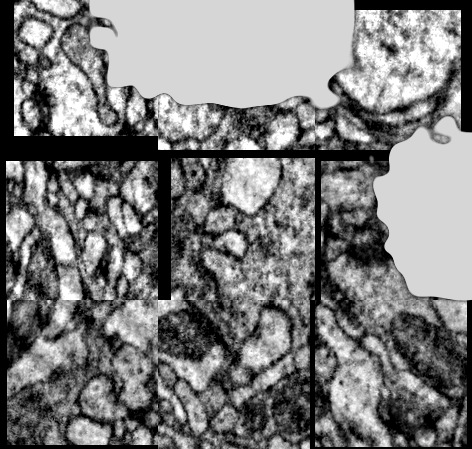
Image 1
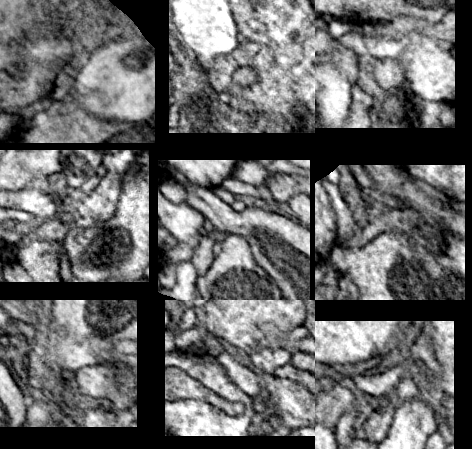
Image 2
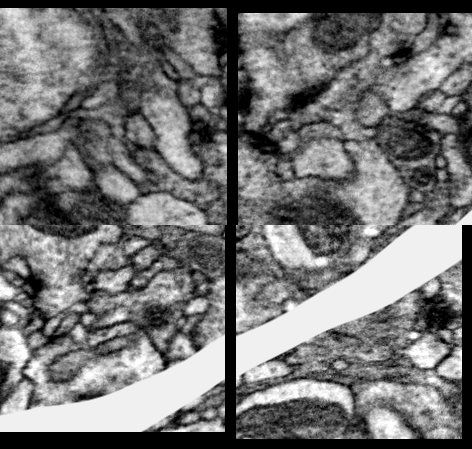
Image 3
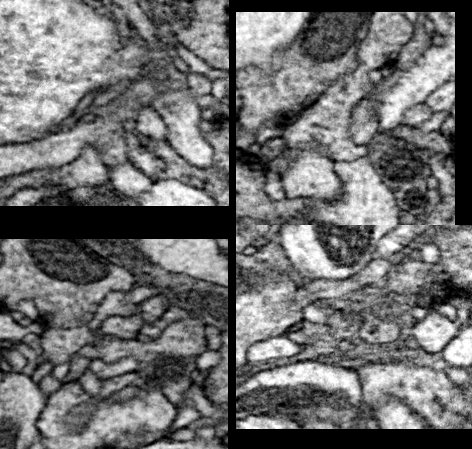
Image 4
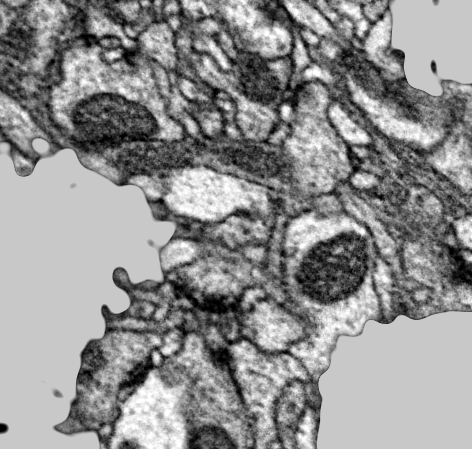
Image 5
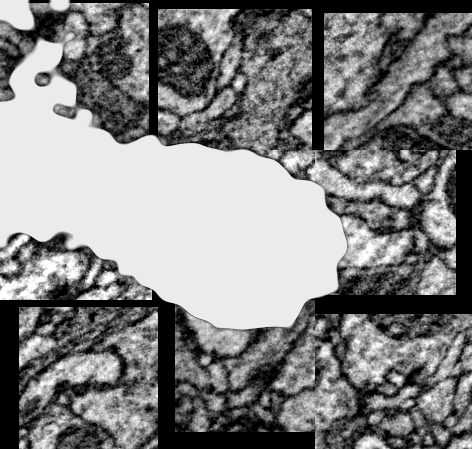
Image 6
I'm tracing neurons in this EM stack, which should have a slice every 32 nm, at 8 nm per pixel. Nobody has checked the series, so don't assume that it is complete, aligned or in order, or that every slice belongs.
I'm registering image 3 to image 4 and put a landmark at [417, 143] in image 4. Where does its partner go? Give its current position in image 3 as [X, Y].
[428, 125]

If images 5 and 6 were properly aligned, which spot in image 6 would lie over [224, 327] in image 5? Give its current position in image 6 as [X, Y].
[264, 404]

